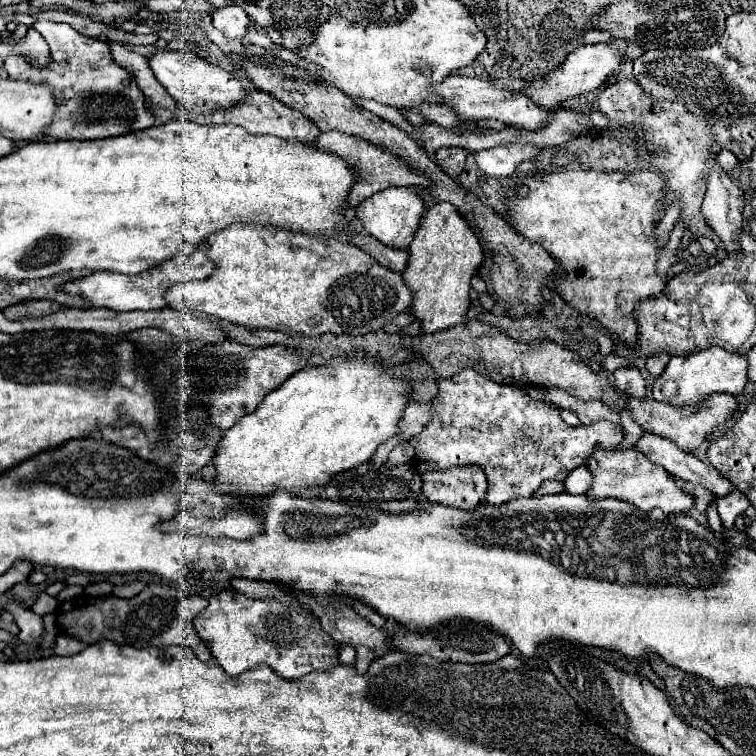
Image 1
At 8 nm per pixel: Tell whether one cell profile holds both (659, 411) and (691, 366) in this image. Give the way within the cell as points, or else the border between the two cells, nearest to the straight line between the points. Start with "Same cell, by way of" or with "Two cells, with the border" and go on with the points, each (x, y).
Two cells, with the border (654, 399), (660, 402), (667, 402), (672, 406), (683, 406), (689, 403), (701, 402), (715, 393), (735, 395)

